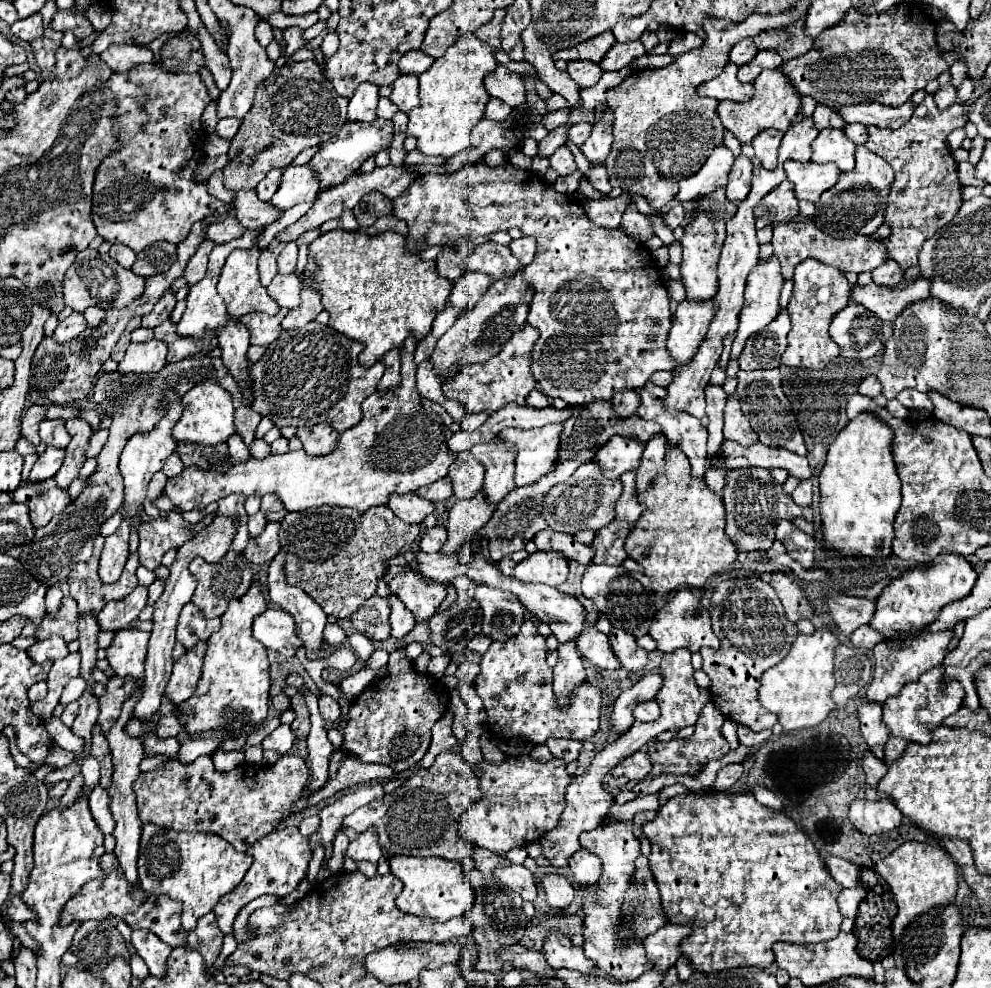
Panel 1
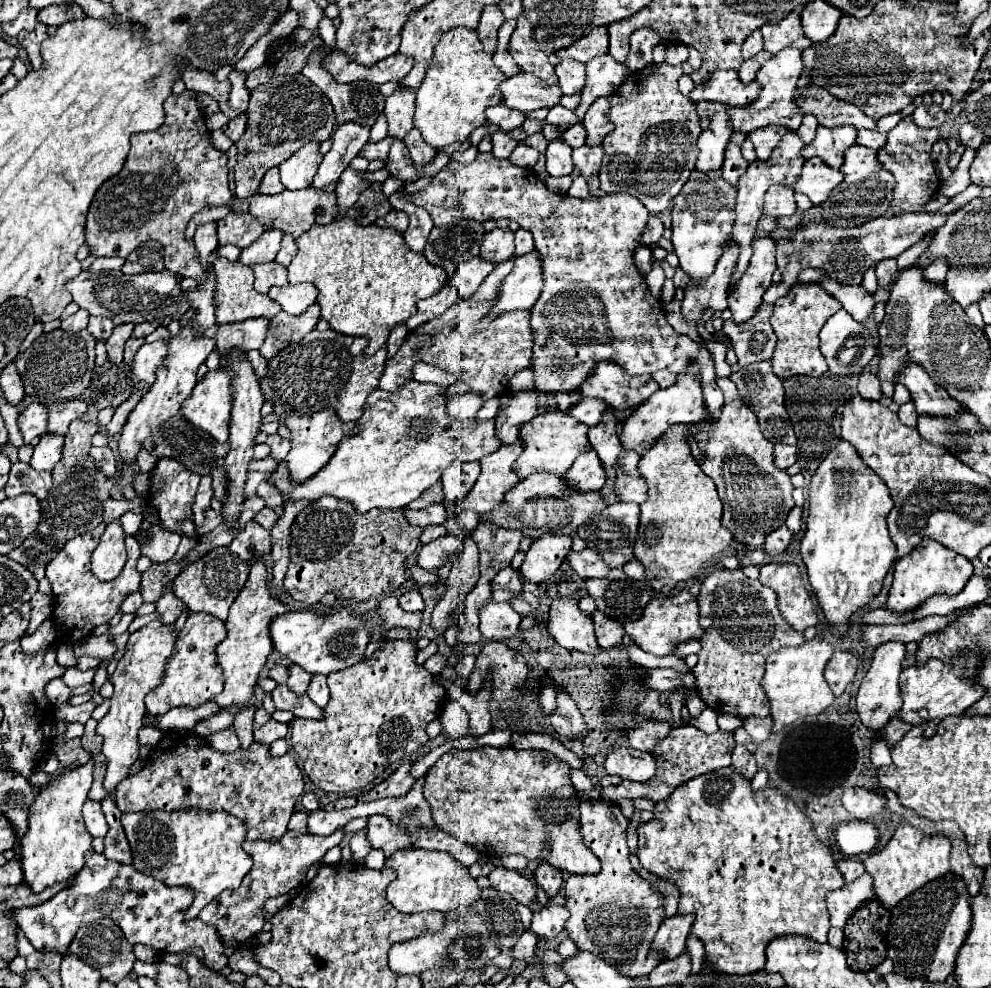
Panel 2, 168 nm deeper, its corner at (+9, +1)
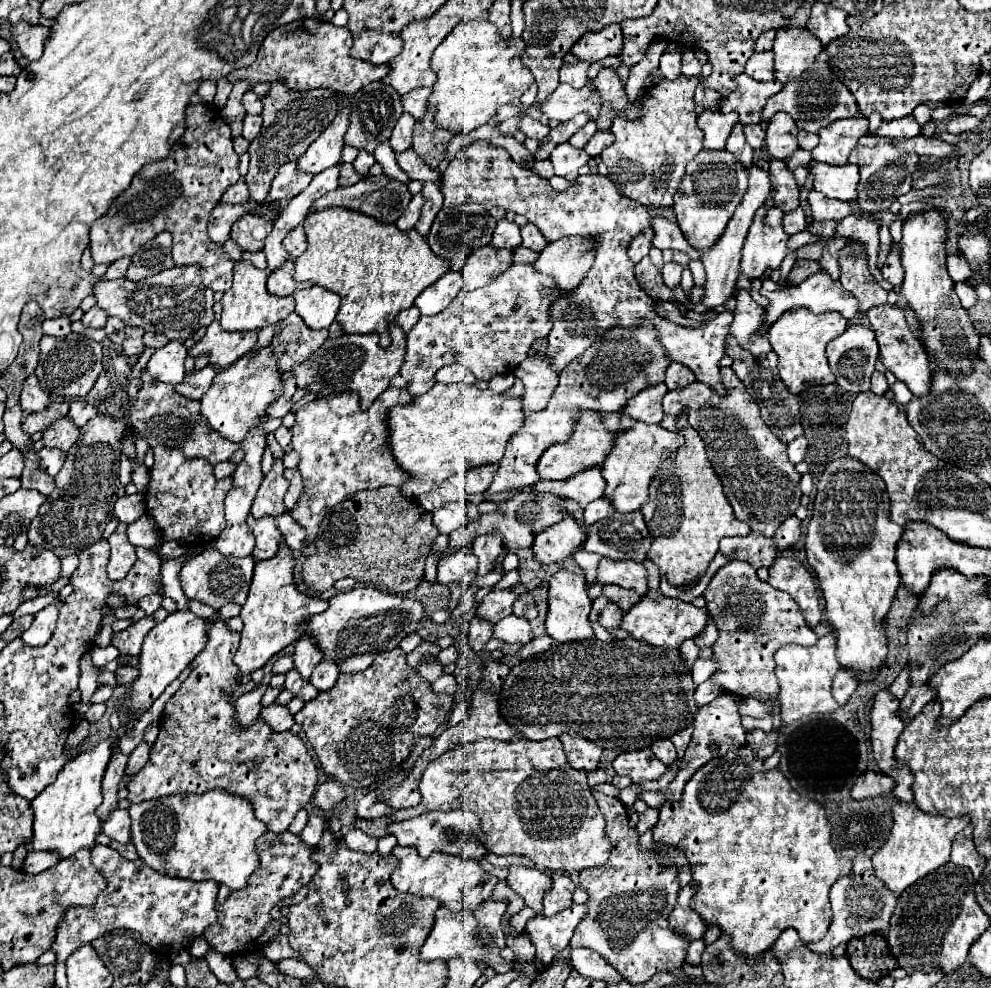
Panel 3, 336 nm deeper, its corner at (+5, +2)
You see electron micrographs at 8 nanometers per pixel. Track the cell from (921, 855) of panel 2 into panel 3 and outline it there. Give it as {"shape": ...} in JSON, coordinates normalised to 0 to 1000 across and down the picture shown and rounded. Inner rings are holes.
{"shape":[[[905,813],[899,817],[901,823],[901,839],[893,851],[893,855],[879,867],[883,886],[893,892],[893,896],[903,902],[911,904],[917,896],[921,896],[925,890],[933,888],[935,884],[943,882],[946,878],[954,876],[958,871],[960,853],[964,845],[978,835],[978,827],[970,825],[964,829],[958,827],[941,827],[937,823],[931,823],[923,813]]]}

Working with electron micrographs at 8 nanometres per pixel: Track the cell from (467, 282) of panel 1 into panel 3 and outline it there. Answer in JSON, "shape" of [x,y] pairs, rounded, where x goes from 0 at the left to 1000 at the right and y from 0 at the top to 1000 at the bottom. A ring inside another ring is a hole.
{"shape":[[[489,248],[477,254],[473,262],[469,262],[465,274],[469,282],[469,295],[489,290],[491,286],[495,286],[502,278],[506,278],[506,274],[512,274],[512,270],[516,270],[516,260],[518,254],[497,252],[497,248]]]}

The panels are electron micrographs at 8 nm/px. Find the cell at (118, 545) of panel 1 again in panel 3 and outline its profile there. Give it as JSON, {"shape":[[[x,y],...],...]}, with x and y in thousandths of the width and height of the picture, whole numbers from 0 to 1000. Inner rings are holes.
{"shape":[[[120,529],[116,539],[110,544],[112,568],[108,572],[108,582],[112,588],[126,586],[126,582],[130,580],[130,576],[136,570],[136,554],[130,550],[126,535],[128,535],[128,531]]]}

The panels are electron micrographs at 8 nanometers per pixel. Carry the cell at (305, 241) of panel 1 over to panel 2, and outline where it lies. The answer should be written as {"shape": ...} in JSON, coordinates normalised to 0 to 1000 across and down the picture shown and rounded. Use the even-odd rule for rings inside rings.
{"shape":[[[312,190],[312,192],[286,192],[282,196],[275,198],[265,198],[265,196],[255,196],[251,200],[251,217],[259,220],[269,232],[283,232],[290,237],[294,237],[296,241],[302,241],[306,235],[310,235],[314,229],[318,227],[332,227],[336,225],[336,217],[340,213],[340,204],[338,204],[338,196],[320,192],[320,190]]]}

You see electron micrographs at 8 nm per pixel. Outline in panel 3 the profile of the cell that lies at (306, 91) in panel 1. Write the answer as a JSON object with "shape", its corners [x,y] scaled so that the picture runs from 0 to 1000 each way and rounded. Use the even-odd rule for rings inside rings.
{"shape":[[[275,84],[273,92],[263,102],[265,102],[265,114],[263,114],[265,131],[259,137],[259,141],[253,143],[251,147],[253,165],[251,175],[247,179],[253,201],[259,205],[265,205],[269,201],[271,189],[282,169],[292,163],[300,163],[340,116],[340,98],[332,90],[314,90],[300,94],[294,92],[288,84]]]}

